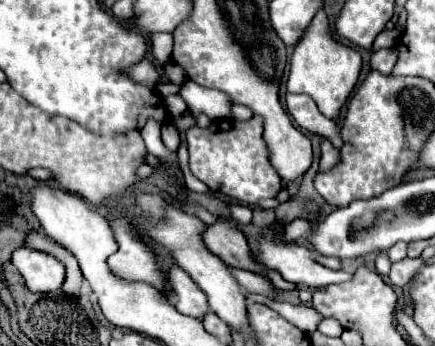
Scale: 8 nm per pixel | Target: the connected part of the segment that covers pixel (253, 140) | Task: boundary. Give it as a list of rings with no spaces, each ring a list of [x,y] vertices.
[[[259,116],[247,122],[215,120],[207,128],[191,126],[185,134],[189,146],[189,170],[205,182],[211,192],[219,192],[235,202],[253,206],[261,198],[275,198],[281,190],[281,178],[269,164],[267,146],[263,142],[263,124]]]

